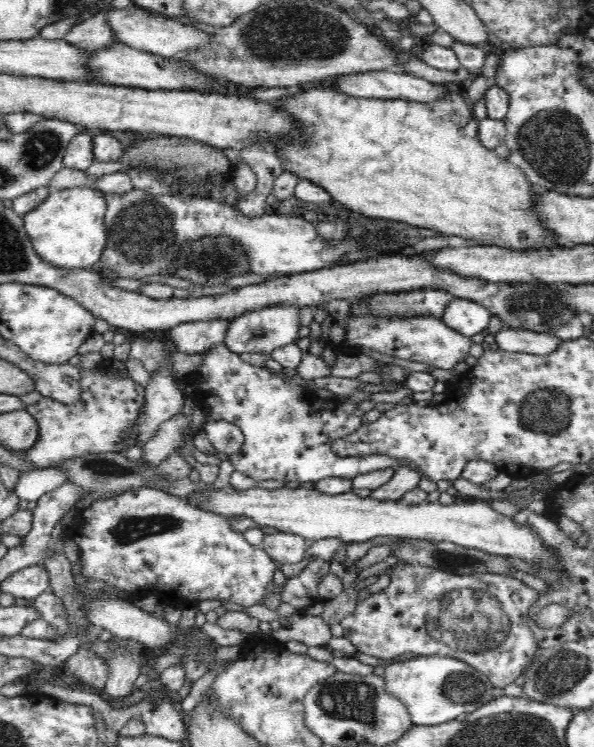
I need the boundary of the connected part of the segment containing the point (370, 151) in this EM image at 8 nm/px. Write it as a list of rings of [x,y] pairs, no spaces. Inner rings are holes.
[[[311,88],[305,91],[297,90],[298,96],[288,98],[278,102],[276,107],[284,106],[288,110],[290,117],[296,118],[294,121],[302,122],[304,128],[312,134],[312,138],[308,138],[308,142],[312,144],[298,144],[297,140],[289,140],[289,138],[276,138],[272,140],[274,151],[278,157],[282,159],[283,171],[288,174],[294,174],[300,180],[310,180],[317,186],[322,186],[326,190],[333,201],[340,203],[340,205],[348,206],[348,209],[354,212],[360,212],[364,216],[372,216],[372,218],[386,218],[386,220],[396,220],[396,222],[406,222],[418,228],[425,228],[428,230],[435,230],[442,232],[442,234],[454,234],[454,236],[461,236],[466,240],[478,240],[485,246],[500,246],[501,248],[511,250],[526,250],[529,249],[544,249],[544,248],[559,248],[563,243],[556,242],[555,234],[547,230],[543,226],[543,222],[537,216],[537,209],[532,204],[532,196],[535,194],[535,188],[522,174],[522,170],[514,166],[508,159],[496,155],[496,152],[482,146],[478,128],[479,122],[472,116],[470,105],[464,100],[464,93],[458,91],[448,91],[442,95],[437,101],[429,103],[410,101],[406,99],[379,99],[379,98],[356,98],[349,94],[344,94],[341,90],[335,88]]]

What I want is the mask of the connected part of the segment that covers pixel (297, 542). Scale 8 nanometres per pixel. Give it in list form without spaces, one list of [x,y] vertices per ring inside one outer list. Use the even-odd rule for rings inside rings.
[[[279,531],[264,536],[262,547],[274,562],[290,564],[304,560],[308,544],[303,536]]]

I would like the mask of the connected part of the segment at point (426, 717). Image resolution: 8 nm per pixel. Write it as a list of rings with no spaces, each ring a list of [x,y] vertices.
[[[449,655],[419,656],[406,662],[390,663],[380,672],[386,678],[386,693],[408,707],[414,725],[436,726],[465,718],[494,700],[495,687],[488,677]]]

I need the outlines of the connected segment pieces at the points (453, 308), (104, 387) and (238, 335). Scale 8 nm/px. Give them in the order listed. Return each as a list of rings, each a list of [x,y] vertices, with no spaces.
[[[454,297],[444,309],[444,324],[452,331],[472,337],[489,328],[494,316],[485,306],[470,299]]]
[[[104,367],[81,370],[80,387],[82,394],[74,404],[62,404],[45,396],[36,404],[25,406],[38,423],[38,440],[26,449],[26,457],[36,469],[60,465],[65,461],[86,454],[122,453],[123,442],[131,437],[139,410],[144,402],[145,388],[128,376],[114,377]]]
[[[285,304],[264,306],[260,310],[250,310],[242,316],[232,319],[223,343],[232,352],[238,354],[260,353],[270,355],[273,350],[298,340],[298,332],[301,327],[300,308],[297,306],[286,306]]]

